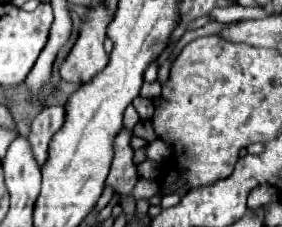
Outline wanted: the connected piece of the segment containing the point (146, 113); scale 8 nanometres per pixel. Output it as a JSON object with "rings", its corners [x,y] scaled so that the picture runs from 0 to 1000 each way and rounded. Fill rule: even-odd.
{"rings":[[[486,427],[468,449],[479,471],[486,498],[496,511],[496,524],[518,529],[535,524],[546,502],[546,467],[539,445],[521,432]]]}

